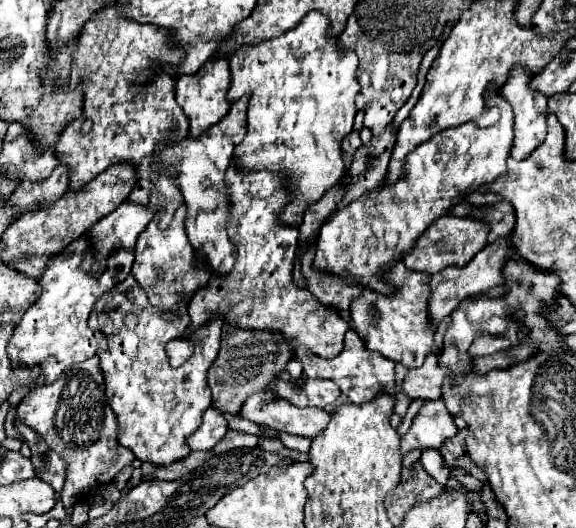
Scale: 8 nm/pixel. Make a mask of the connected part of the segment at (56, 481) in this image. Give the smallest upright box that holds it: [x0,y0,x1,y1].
[16,425,66,499]

